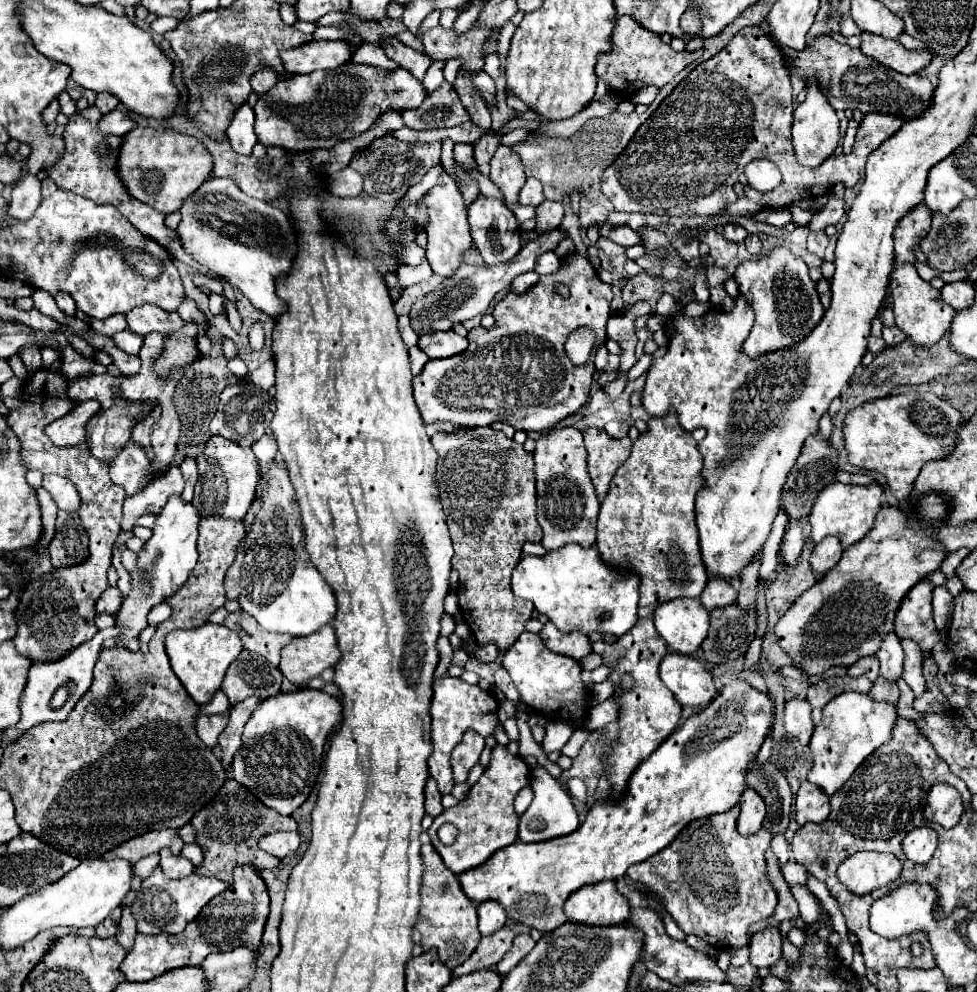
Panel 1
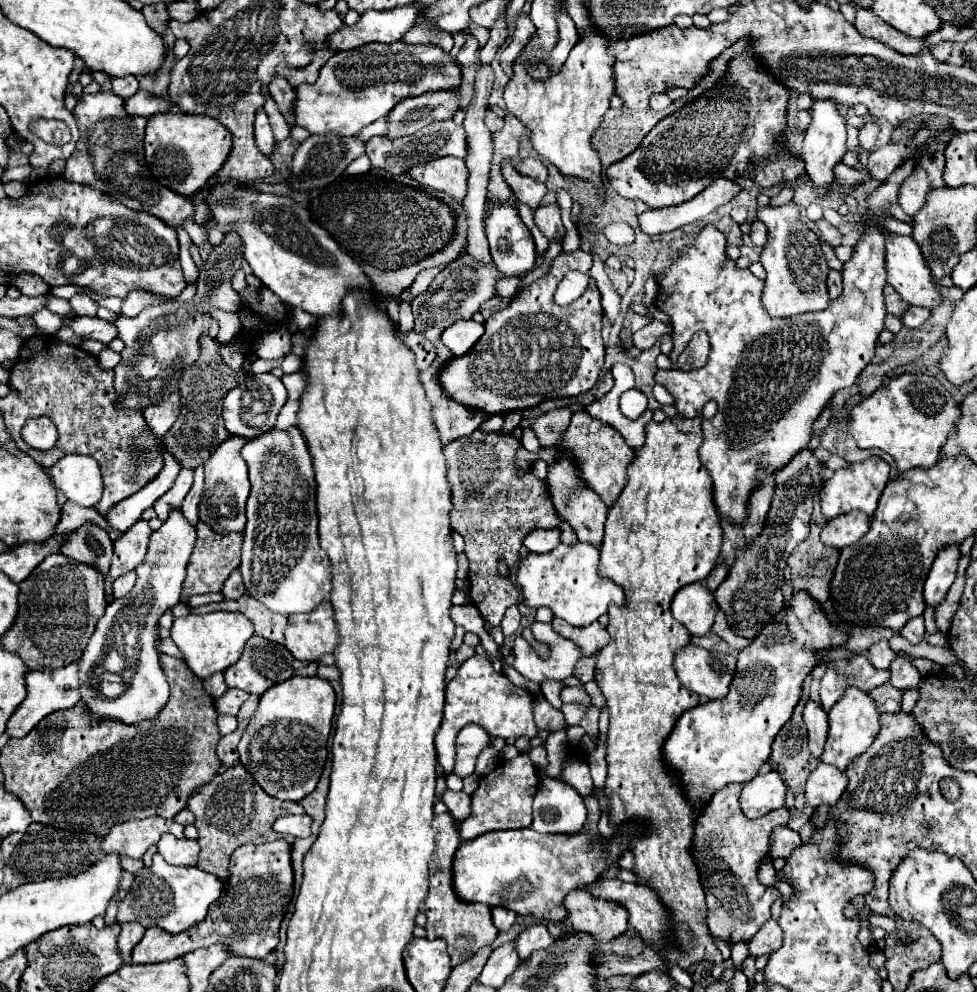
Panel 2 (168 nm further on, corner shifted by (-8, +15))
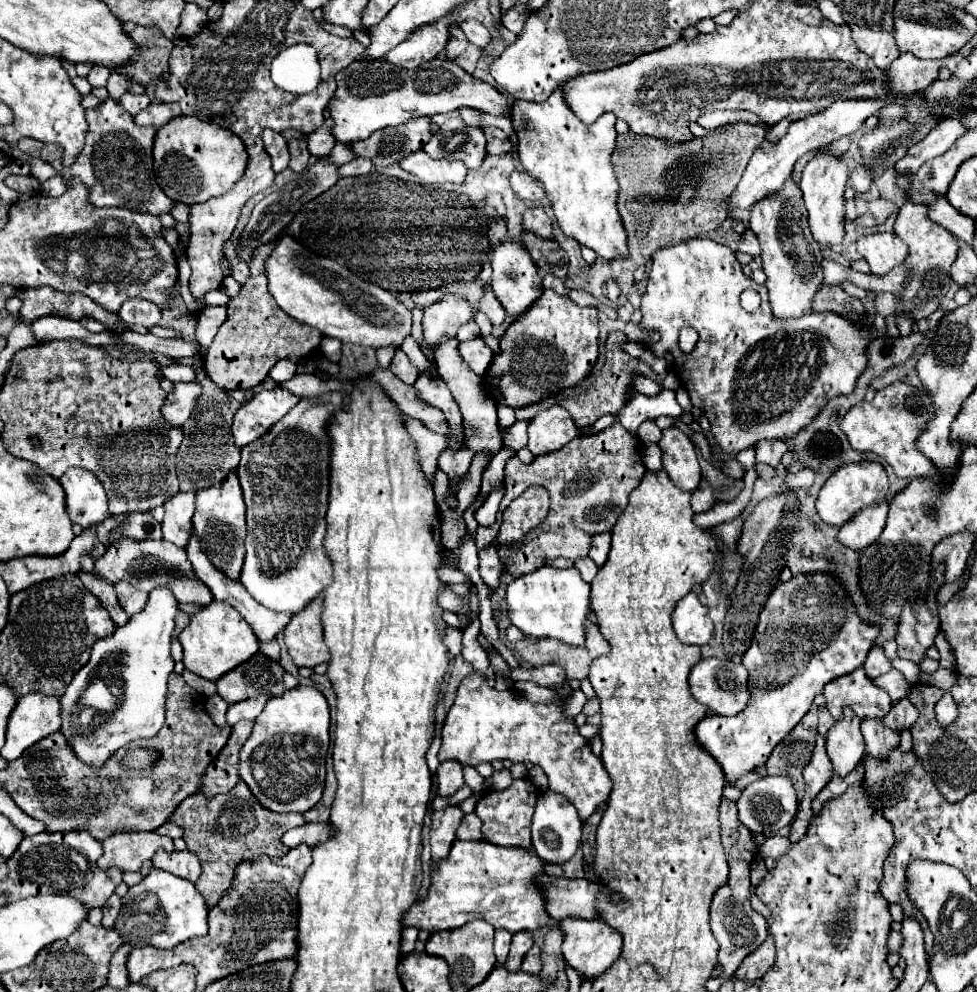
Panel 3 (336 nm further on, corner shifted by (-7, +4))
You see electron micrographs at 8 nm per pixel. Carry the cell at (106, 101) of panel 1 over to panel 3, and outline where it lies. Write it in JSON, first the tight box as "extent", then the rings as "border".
{"extent":[121,93,151,115],"border":[[[125,93],[123,97],[121,97],[121,107],[125,109],[125,111],[129,111],[131,115],[137,115],[139,111],[143,111],[145,107],[149,107],[149,103],[151,103],[151,99],[143,93],[143,95],[131,95],[131,93]]]}

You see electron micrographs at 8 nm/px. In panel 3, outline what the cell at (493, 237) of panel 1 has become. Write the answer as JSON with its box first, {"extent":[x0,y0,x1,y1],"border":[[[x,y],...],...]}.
{"extent":[491,241,543,319],"border":[[[505,241],[501,245],[497,245],[493,249],[491,255],[491,267],[493,267],[493,277],[491,277],[491,289],[495,293],[495,297],[499,299],[499,303],[503,305],[505,313],[513,319],[521,317],[543,293],[541,287],[541,275],[535,267],[535,263],[531,261],[531,257],[527,255],[527,249],[523,247],[523,243],[515,243],[515,241]]]}

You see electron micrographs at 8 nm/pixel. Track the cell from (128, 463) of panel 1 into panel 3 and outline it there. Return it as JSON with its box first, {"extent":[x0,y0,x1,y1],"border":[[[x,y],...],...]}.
{"extent":[161,383,199,425],"border":[[[175,383],[171,395],[161,409],[163,417],[171,425],[181,425],[191,417],[191,411],[199,399],[199,383]]]}

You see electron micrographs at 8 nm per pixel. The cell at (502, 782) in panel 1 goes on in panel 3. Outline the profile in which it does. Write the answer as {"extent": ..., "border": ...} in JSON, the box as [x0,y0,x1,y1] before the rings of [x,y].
{"extent":[475,779,537,849],"border":[[[517,779],[505,791],[487,793],[475,807],[475,815],[483,821],[483,835],[487,841],[503,847],[519,847],[531,849],[531,817],[537,801],[537,787],[531,779]]]}

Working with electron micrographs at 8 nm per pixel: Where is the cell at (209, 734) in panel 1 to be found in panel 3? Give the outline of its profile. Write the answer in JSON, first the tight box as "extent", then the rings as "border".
{"extent":[227,695,269,725],"border":[[[259,695],[255,699],[247,699],[247,701],[239,701],[239,703],[229,705],[229,709],[227,709],[227,723],[235,725],[241,719],[255,721],[257,715],[263,711],[267,701],[269,701],[269,695]]]}

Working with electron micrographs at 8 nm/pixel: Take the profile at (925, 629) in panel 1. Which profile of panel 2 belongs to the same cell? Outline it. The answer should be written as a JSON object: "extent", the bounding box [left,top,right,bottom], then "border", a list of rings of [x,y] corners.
{"extent":[924,546,960,606],"border":[[[946,546],[938,552],[932,568],[930,568],[930,574],[926,578],[926,584],[924,584],[924,602],[926,606],[940,606],[942,600],[946,598],[946,592],[948,588],[952,586],[954,578],[956,578],[956,566],[958,566],[958,558],[960,558],[960,552],[958,552],[958,546]]]}

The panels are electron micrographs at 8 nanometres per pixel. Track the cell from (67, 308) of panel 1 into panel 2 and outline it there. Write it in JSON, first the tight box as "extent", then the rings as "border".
{"extent":[70,292,96,316],"border":[[[78,292],[78,294],[74,294],[72,298],[70,298],[70,304],[72,304],[72,308],[74,308],[74,312],[78,314],[78,316],[96,316],[96,302],[88,296],[88,294],[84,294],[84,292]]]}

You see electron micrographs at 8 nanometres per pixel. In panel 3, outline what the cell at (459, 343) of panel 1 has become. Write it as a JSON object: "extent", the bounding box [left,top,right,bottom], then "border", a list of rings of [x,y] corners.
{"extent":[459,337,493,375],"border":[[[481,337],[471,339],[471,341],[463,341],[459,345],[459,351],[463,355],[463,359],[467,361],[467,365],[477,373],[477,375],[485,375],[491,359],[493,359],[493,351],[485,345],[485,341]]]}

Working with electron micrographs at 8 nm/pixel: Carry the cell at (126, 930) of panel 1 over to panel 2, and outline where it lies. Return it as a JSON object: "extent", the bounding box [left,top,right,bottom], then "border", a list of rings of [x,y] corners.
{"extent":[118,922,144,964],"border":[[[128,922],[128,924],[120,924],[122,926],[122,932],[120,932],[120,938],[118,938],[118,948],[122,952],[122,958],[124,958],[124,964],[130,964],[130,952],[132,948],[140,942],[140,938],[144,936],[144,926],[136,924],[136,922]]]}

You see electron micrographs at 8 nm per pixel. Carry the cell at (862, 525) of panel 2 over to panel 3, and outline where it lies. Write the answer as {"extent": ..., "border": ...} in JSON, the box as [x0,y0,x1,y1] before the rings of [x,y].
{"extent":[839,497,891,551],"border":[[[891,497],[883,499],[883,503],[875,503],[875,507],[865,507],[855,515],[855,519],[849,519],[841,531],[839,531],[839,541],[855,551],[861,551],[875,543],[885,527],[887,511],[889,511]]]}

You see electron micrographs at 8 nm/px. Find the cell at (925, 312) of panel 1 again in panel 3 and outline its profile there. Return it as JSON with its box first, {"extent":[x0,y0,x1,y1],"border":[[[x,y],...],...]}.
{"extent":[857,233,907,275],"border":[[[876,233],[857,241],[857,251],[871,265],[871,273],[885,275],[907,257],[907,245],[893,233]]]}

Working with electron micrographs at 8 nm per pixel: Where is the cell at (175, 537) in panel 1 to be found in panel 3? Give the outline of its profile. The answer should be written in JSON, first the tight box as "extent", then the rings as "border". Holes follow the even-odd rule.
{"extent":[61,587,179,769],"border":[[[159,587],[149,593],[149,601],[145,609],[129,619],[127,625],[117,627],[111,637],[99,639],[93,645],[91,659],[87,665],[73,677],[65,695],[61,697],[63,707],[63,723],[61,733],[67,739],[69,747],[75,751],[77,759],[87,763],[89,767],[99,769],[107,757],[111,757],[123,745],[135,739],[147,739],[159,733],[165,723],[165,691],[167,677],[173,671],[173,659],[169,655],[171,649],[171,633],[175,629],[173,617],[179,613],[177,599],[165,587]],[[101,665],[117,665],[119,677],[123,679],[123,695],[117,707],[109,713],[99,715],[99,711],[89,711],[95,715],[83,715],[77,707],[81,693],[87,689],[91,679],[99,675]]]}

